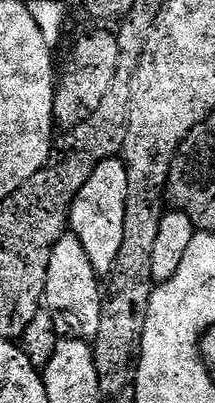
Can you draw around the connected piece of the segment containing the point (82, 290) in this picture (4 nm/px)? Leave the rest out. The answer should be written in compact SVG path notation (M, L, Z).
M72 234L61 236L59 242L55 242L55 250L51 250L43 301L54 319L56 335L86 342L96 340L102 303L103 284L87 258L87 250L83 250L83 242L79 242L79 238Z

